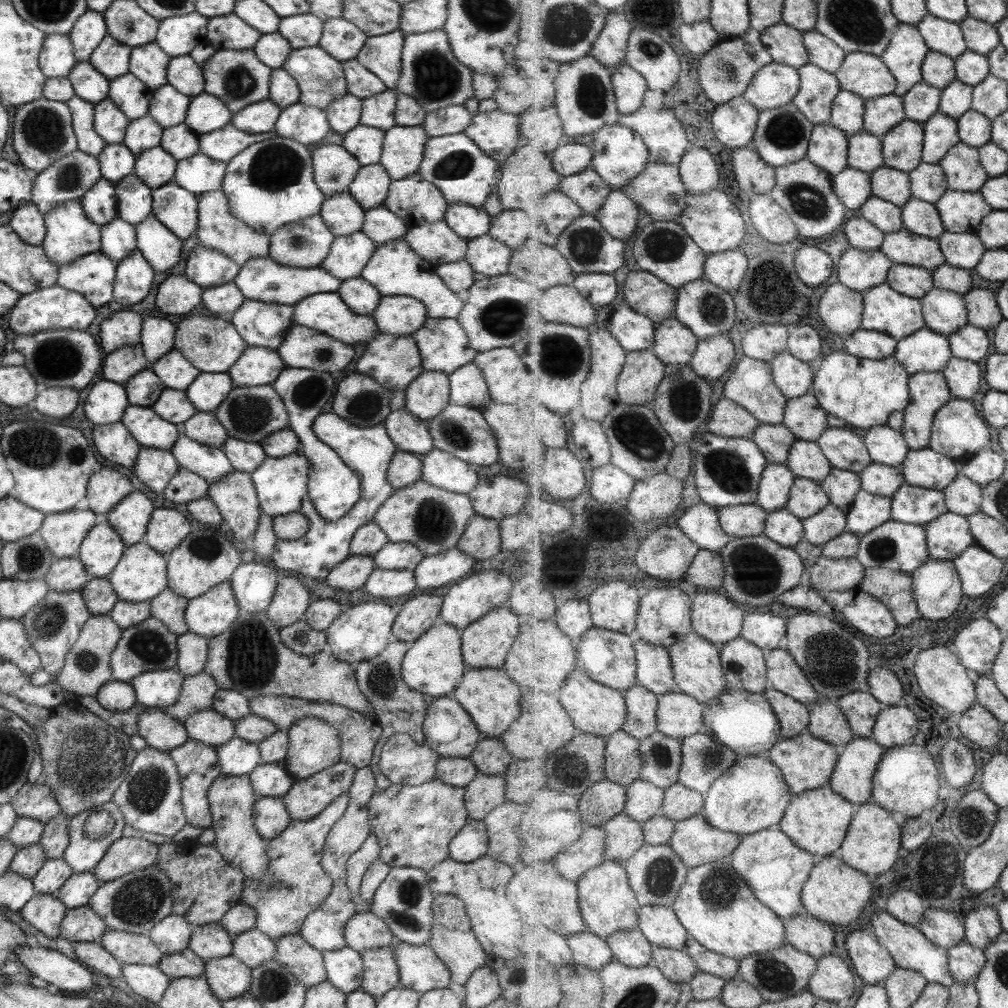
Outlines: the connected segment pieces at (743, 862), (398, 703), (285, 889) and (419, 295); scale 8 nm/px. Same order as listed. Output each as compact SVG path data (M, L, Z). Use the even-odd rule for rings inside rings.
M776 827L742 836L741 844L734 850L732 857L732 865L752 887L756 897L761 898L765 906L772 907L782 919L793 918L804 912L802 892L818 856L797 846L788 834Z
M393 641L387 643L387 646L373 658L361 661L353 666L354 678L357 689L367 699L370 706L373 707L373 717L382 728L382 733L375 743L371 762L368 764L370 771L374 776L374 790L380 792L385 790L390 782L378 767L378 758L382 751L382 746L388 737L397 733L407 733L413 742L423 744L424 732L422 731L422 722L426 715L426 708L433 701L429 695L421 694L415 690L409 689L400 676L400 664L402 658L408 650L409 644L401 641Z
M340 794L317 816L307 821L290 821L285 830L265 843L268 858L266 877L252 879L244 877L239 902L255 911L255 928L270 939L295 935L302 922L330 893L333 882L320 867L320 858L329 829L341 818L347 808L349 795Z
M402 238L376 245L359 277L373 286L382 297L399 295L416 298L425 305L429 318L455 319L464 303L456 297L456 293L443 284L436 275L435 266L419 258Z

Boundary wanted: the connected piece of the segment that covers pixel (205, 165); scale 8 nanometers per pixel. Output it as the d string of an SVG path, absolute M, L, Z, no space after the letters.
M197 153L176 162L172 181L196 196L221 187L226 163L214 161Z

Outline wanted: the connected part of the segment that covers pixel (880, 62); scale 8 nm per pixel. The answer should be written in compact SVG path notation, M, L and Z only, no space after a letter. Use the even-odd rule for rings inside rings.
M865 52L848 53L836 76L842 90L853 91L864 99L895 93L897 89L897 80L884 60Z

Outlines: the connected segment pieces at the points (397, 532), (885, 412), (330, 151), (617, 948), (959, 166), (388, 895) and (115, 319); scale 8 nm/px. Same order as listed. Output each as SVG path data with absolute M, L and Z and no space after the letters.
M419 480L409 486L395 489L389 495L389 498L386 498L385 502L382 502L381 506L375 511L372 521L383 531L388 542L405 542L411 544L416 546L422 557L429 557L453 549L458 544L461 534L465 531L467 522L473 515L474 510L472 509L468 495L447 492Z
M841 349L821 357L816 364L815 373L816 377L811 391L819 399L820 405L828 414L835 414L837 418L845 419L850 428L861 433L875 426L887 425L891 413L904 411L910 401L909 381L912 375L894 356L881 360L859 358L857 355L849 354L848 351Z
M335 144L321 145L311 151L312 160L312 178L317 189L329 198L331 195L337 195L348 191L349 184L355 179L360 164L343 147Z
M620 930L605 938L616 955L616 960L630 967L642 967L652 964L654 944L642 930Z
M961 140L947 153L944 160L940 162L940 165L945 169L948 189L950 190L977 193L981 191L981 188L991 178L981 162L980 150L977 147L965 144Z
M394 866L373 893L369 911L382 919L395 940L421 946L427 944L431 934L431 903L434 897L426 884L426 873L413 867Z
M113 312L100 323L97 343L105 352L113 352L140 341L141 316L135 312Z

